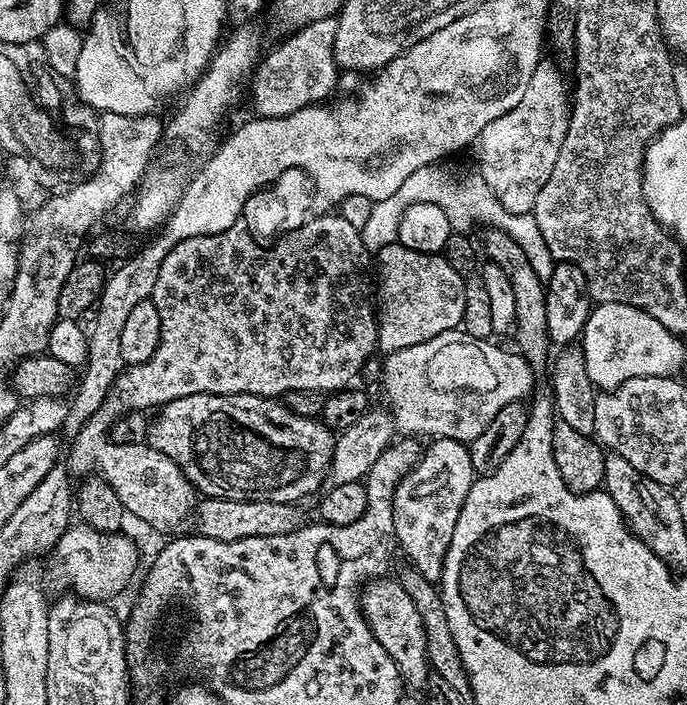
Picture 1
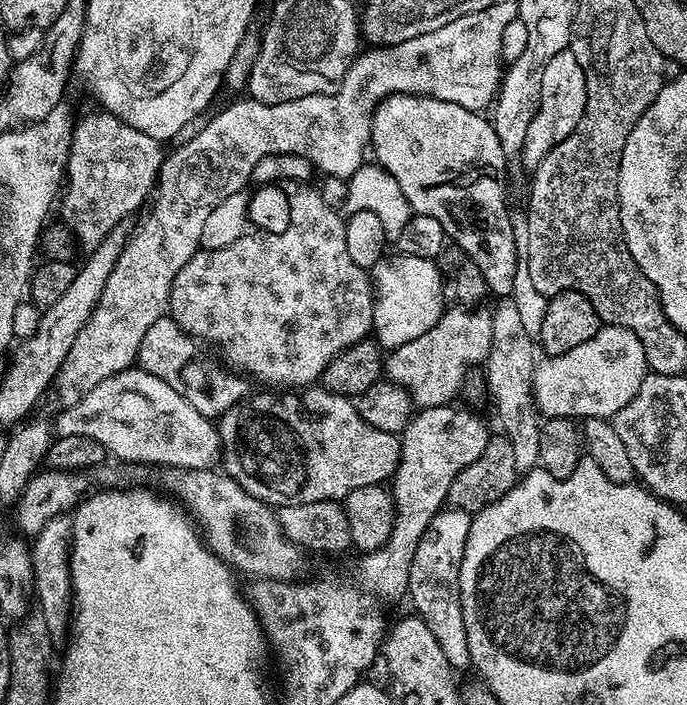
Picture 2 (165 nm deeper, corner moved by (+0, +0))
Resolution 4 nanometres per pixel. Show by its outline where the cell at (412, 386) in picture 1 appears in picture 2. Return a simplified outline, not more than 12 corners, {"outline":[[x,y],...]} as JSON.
{"outline":[[604,324],[541,359],[541,417],[614,418],[650,369],[638,334]]}

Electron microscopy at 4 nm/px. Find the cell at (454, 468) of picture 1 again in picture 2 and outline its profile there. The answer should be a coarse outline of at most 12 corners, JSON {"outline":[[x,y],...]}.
{"outline":[[443,508],[414,552],[415,613],[456,670],[471,650],[460,580],[471,517]]}

